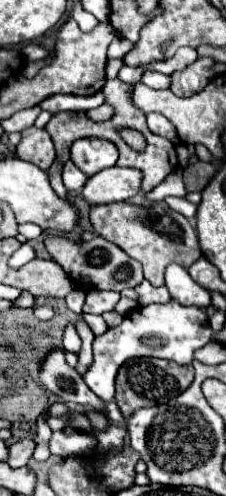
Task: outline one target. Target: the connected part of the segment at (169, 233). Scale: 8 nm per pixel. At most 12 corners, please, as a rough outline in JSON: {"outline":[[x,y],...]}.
{"outline":[[158,203],[92,205],[98,235],[142,263],[164,269],[202,257],[196,229]]}

